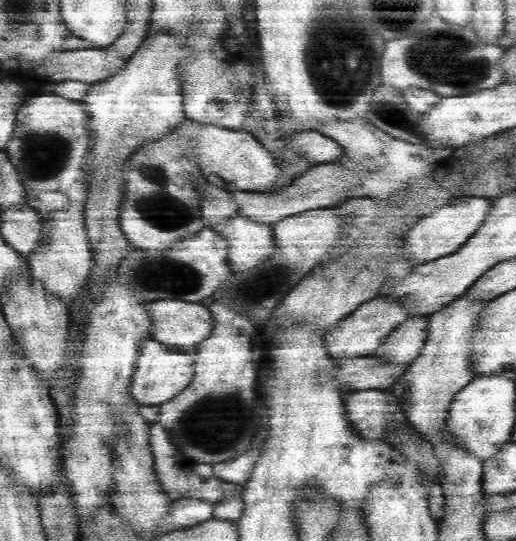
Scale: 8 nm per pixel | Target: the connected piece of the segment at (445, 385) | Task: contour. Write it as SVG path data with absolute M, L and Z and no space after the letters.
M463 294L446 304L440 311L427 315L430 327L428 327L429 332L424 347L420 349L419 356L407 367L404 374L390 388L396 391L396 393L391 394L399 398L399 404L403 407L404 417L408 420L408 425L416 434L417 439L424 440L424 443L436 443L436 439L440 439L440 431L444 431L445 424L447 423L446 419L450 402L474 377L472 375L472 367L468 367L472 343L471 335L479 325L479 313L484 306L484 300L476 299L470 301Z

